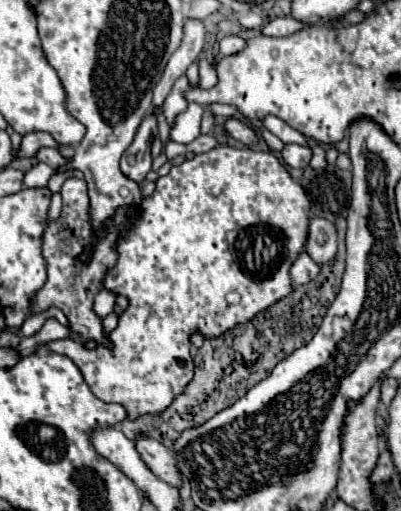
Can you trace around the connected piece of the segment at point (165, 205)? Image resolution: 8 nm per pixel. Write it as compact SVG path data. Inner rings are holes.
M222 145L172 167L166 177L156 181L156 191L142 201L130 227L118 233L118 261L104 273L102 287L128 299L128 309L118 319L118 327L108 335L112 347L98 345L90 350L80 341L62 339L50 341L46 349L69 357L92 393L104 403L120 403L130 421L142 415L160 415L194 377L190 357L192 333L200 331L204 339L218 339L292 291L290 263L304 247L308 211L310 201L304 189L266 151ZM232 291L240 295L238 303L226 299Z

